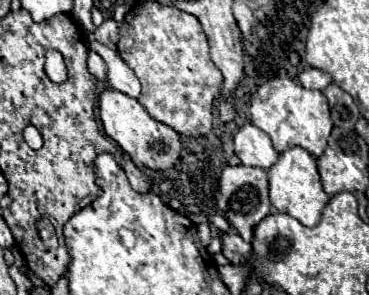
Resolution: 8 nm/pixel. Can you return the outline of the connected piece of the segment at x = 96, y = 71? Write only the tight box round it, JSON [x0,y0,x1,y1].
[88,51,106,81]

